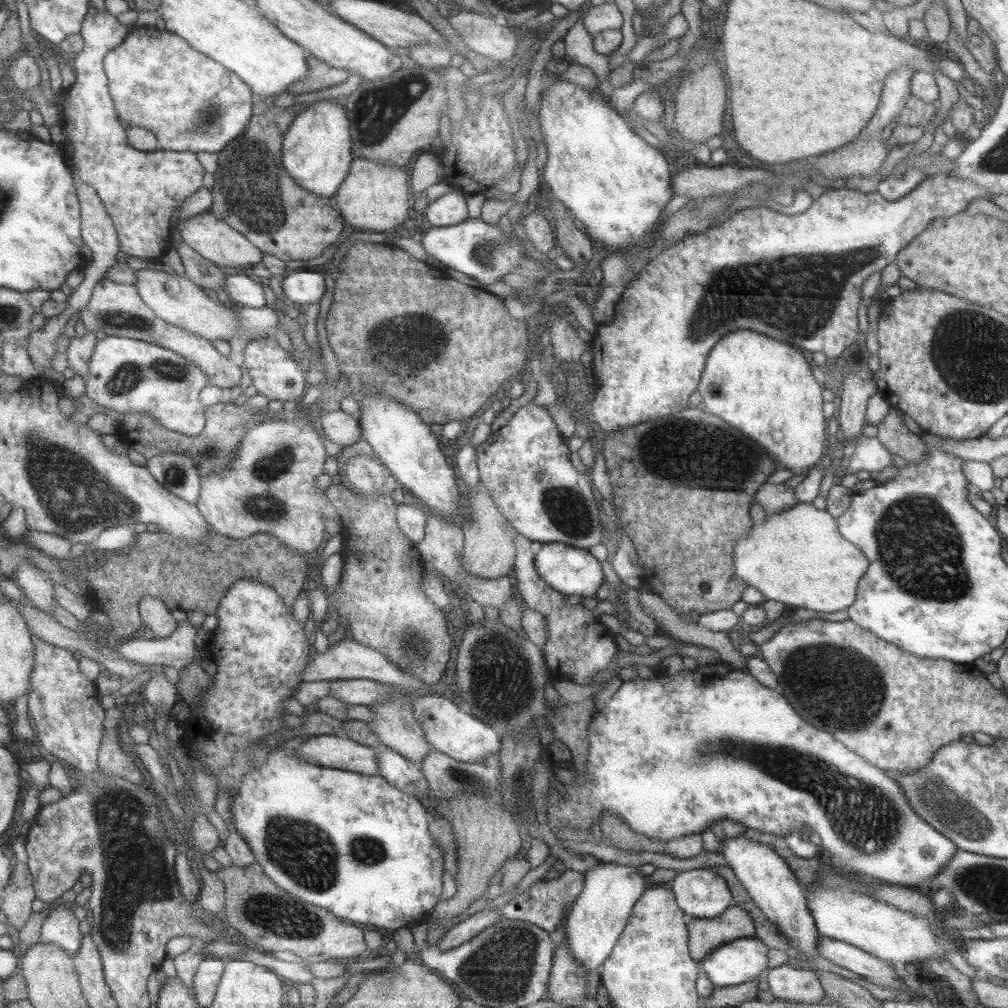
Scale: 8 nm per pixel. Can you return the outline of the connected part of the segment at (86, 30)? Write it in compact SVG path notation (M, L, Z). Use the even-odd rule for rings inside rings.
M92 8L83 24L81 35L86 41L83 53L72 58L72 65L77 74L77 81L68 91L68 105L61 112L60 126L67 132L67 141L60 144L70 169L74 182L88 182L101 197L109 216L114 220L119 235L121 256L135 256L152 262L160 261L172 244L171 234L177 210L187 196L197 192L203 186L203 176L206 168L199 160L196 152L155 150L143 151L135 149L130 142L127 128L121 124L120 114L115 106L114 97L110 91L110 78L106 72L105 60L107 54L125 42L130 35L129 28L121 24L108 11L98 12Z

